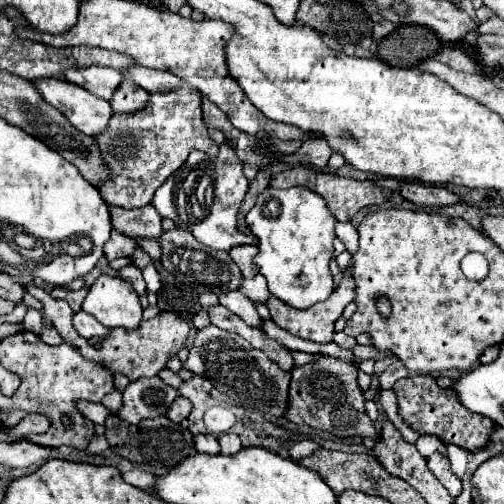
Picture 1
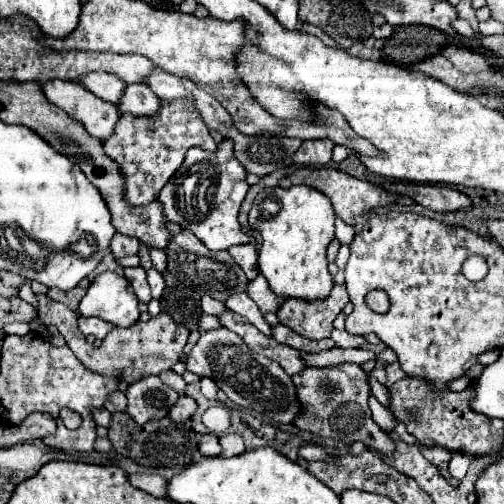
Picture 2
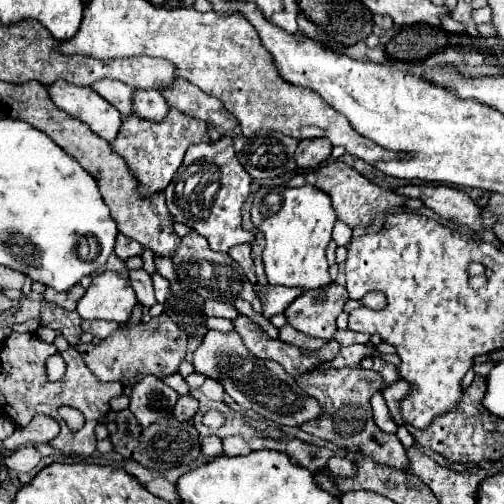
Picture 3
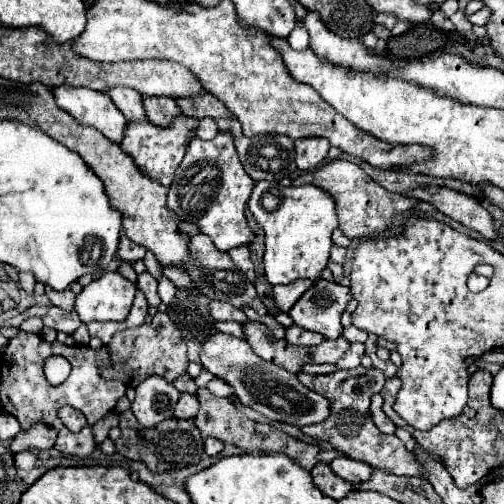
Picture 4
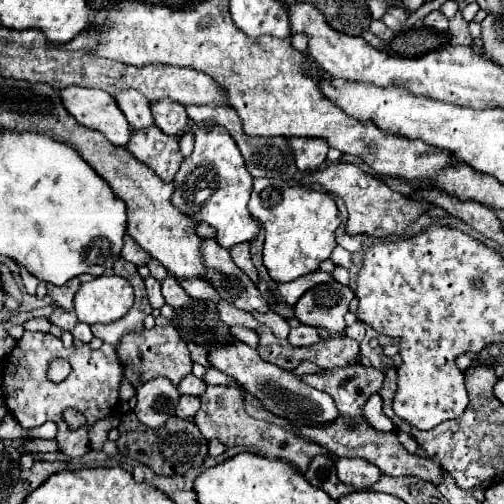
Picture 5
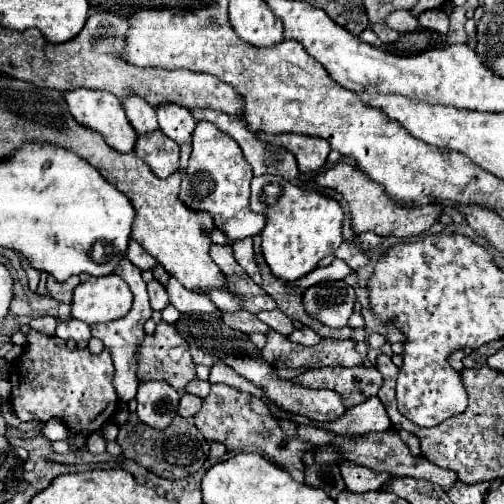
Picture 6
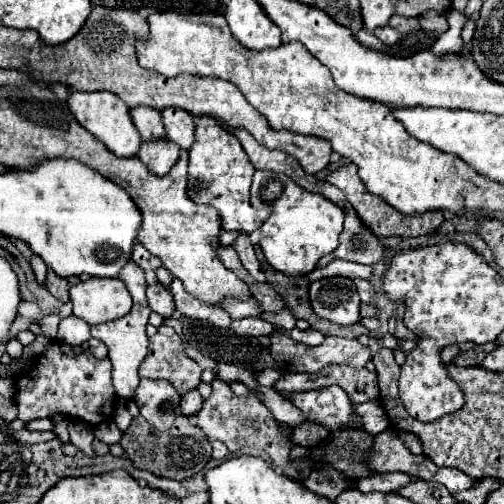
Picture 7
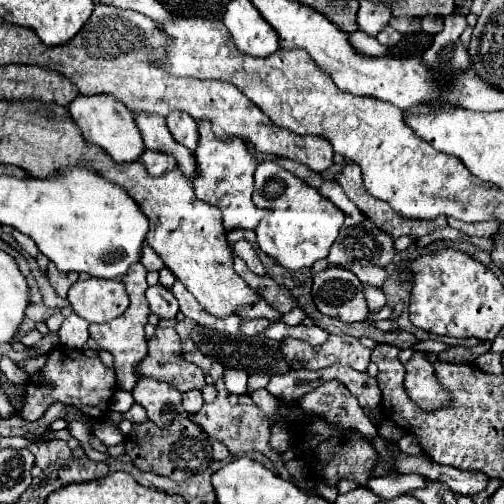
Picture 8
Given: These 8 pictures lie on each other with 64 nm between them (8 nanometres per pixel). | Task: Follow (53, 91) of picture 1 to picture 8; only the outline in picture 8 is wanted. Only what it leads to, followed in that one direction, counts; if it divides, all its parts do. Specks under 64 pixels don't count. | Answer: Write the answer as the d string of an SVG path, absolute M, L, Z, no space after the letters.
M78 96L68 108L74 124L82 130L82 138L88 144L100 146L114 162L136 162L144 154L146 146L136 128L134 114L128 108L124 108L124 104L112 100L112 96Z

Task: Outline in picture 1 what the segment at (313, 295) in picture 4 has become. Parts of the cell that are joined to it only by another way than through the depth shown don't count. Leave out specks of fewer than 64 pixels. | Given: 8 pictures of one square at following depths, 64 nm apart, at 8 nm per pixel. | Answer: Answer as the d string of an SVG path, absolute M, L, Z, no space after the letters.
M344 272L344 274L346 276L342 278L340 286L330 294L328 300L324 300L320 304L314 304L312 308L306 308L306 310L292 308L290 304L278 300L276 296L270 298L268 300L268 310L270 310L272 320L280 328L284 328L284 330L288 330L288 332L292 332L292 334L296 334L300 338L306 338L306 340L312 340L312 342L330 342L332 340L332 332L334 332L334 322L342 316L342 310L354 300L354 284L352 284L352 278L350 278L348 272Z

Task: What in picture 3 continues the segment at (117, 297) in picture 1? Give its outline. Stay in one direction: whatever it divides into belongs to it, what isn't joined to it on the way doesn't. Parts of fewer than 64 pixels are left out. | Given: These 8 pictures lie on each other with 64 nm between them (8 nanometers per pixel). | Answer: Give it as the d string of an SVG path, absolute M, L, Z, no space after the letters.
M106 270L92 278L86 294L78 300L76 312L82 320L112 320L124 324L136 302L130 280L118 272Z

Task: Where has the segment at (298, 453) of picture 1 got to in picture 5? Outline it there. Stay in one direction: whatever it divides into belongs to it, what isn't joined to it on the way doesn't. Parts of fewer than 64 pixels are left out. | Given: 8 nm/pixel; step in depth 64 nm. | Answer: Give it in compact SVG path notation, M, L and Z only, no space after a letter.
M338 458L336 460L336 472L338 472L338 478L346 484L346 486L352 486L354 490L364 490L364 488L372 488L382 472L368 464L366 460L360 460L360 458Z

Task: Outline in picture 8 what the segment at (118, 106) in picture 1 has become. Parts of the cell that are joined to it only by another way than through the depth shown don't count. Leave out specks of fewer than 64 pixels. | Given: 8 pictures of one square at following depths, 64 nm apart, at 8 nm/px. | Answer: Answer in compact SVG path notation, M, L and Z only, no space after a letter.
M170 112L170 116L166 118L166 124L168 124L168 130L172 132L176 142L184 144L190 150L196 150L196 146L198 146L198 124L196 124L196 120L192 120L184 112Z

